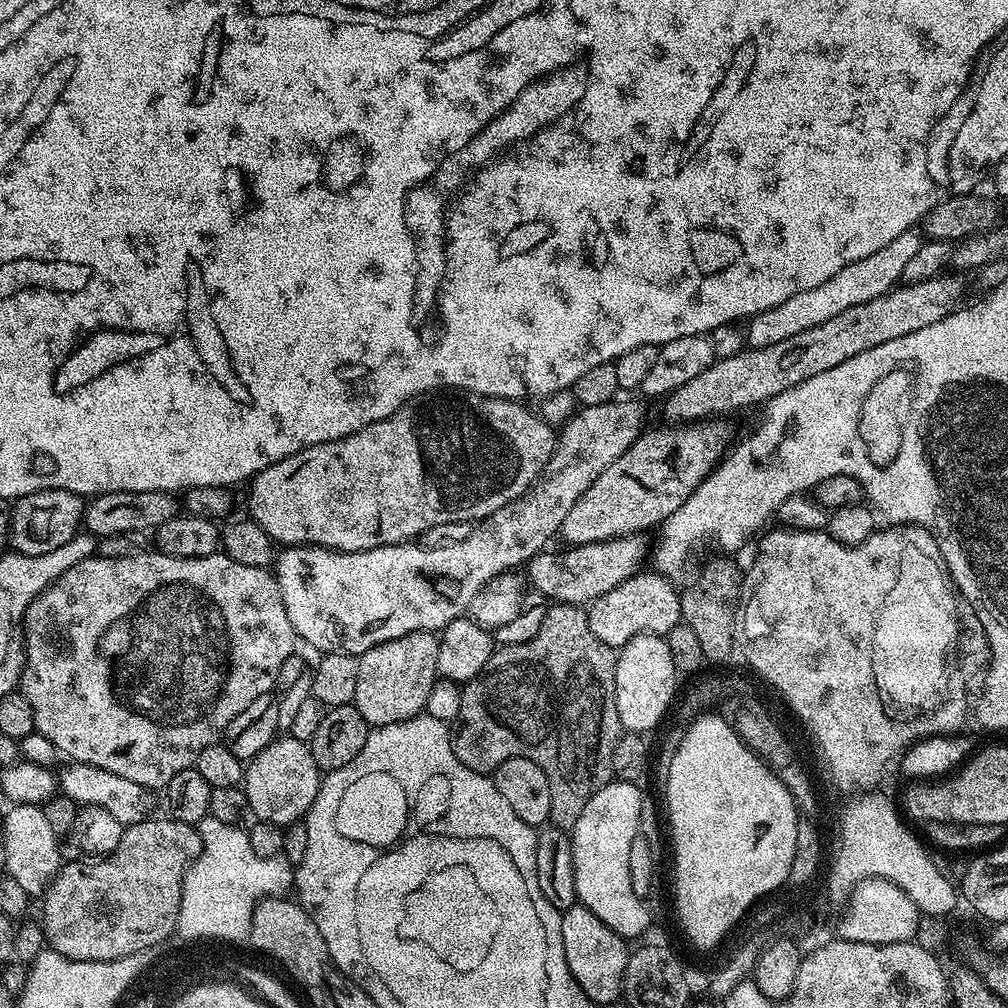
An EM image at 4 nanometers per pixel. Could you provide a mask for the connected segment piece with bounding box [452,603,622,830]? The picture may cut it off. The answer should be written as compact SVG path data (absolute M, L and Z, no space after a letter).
M553 603L551 607L545 611L542 630L538 630L538 634L534 634L534 638L530 638L530 642L506 644L497 647L492 653L490 662L486 662L486 666L480 671L479 676L474 677L473 680L467 681L467 683L461 687L460 714L458 723L455 725L457 728L454 728L454 735L452 737L452 749L458 758L458 762L462 762L462 766L466 766L467 768L475 766L479 771L488 774L495 769L497 764L502 763L508 756L530 758L530 762L542 766L542 774L546 774L546 782L550 782L551 823L557 828L571 830L578 822L578 814L582 814L582 806L586 806L586 802L590 802L590 798L593 794L595 794L603 784L608 783L610 773L612 772L614 746L619 742L622 735L620 719L618 718L618 706L614 698L615 669L616 652L610 646L606 646L606 642L602 642L602 638L598 638L598 634L594 634L594 630L590 628L587 611L578 604Z

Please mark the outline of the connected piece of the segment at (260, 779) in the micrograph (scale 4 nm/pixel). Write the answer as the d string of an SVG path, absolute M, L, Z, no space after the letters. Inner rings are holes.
M284 734L271 740L254 759L247 761L242 781L244 803L247 811L249 813L253 812L254 815L252 816L257 821L279 826L294 824L303 821L304 817L308 815L310 806L320 789L321 779L322 773L320 767L314 762L311 747L305 741L298 740L291 734Z

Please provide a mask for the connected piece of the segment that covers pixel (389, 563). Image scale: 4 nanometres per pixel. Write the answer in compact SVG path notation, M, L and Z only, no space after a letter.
M611 400L602 406L581 407L569 417L559 429L558 443L540 479L525 495L479 521L470 538L462 542L441 548L425 548L416 542L387 544L361 552L336 552L333 548L319 548L313 544L285 547L274 561L274 575L286 614L290 617L290 626L294 626L297 637L317 648L317 653L345 652L359 658L363 652L382 642L402 638L411 632L439 633L450 622L461 619L469 611L471 599L484 585L509 570L519 569L519 564L520 567L527 565L533 556L545 551L547 544L544 543L559 533L574 502L590 490L590 482L594 482L606 466L622 458L622 454L626 454L626 450L630 450L632 443L645 431L643 406L636 400L622 400Z

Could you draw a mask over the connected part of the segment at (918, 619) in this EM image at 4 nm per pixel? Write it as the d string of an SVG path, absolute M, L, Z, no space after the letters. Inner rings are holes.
M918 524L884 527L873 532L870 538L866 538L866 542L858 546L846 546L830 538L824 530L812 531L776 526L773 532L765 531L759 537L760 553L757 554L752 569L746 572L746 580L748 576L749 584L748 588L746 584L746 599L738 616L745 622L747 629L748 652L752 660L748 668L756 674L764 672L762 680L769 689L777 688L780 691L781 698L792 707L793 714L804 723L805 730L812 735L813 742L820 747L833 778L842 787L856 788L855 790L875 789L879 785L876 783L884 776L884 767L892 759L902 757L916 741L927 736L941 736L944 731L956 728L956 725L960 724L964 714L965 680L968 680L968 674L973 673L977 665L984 661L985 653L976 620L966 610L966 622L962 622L952 595L949 595L953 585L946 579L946 572L940 559L940 547L936 545L932 533Z

